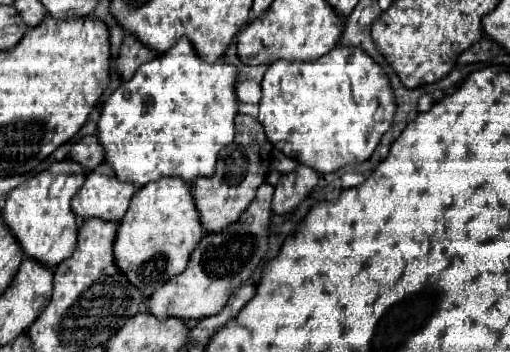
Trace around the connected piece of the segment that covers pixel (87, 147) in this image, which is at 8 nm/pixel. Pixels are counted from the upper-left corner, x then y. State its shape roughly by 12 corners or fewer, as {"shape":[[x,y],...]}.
{"shape":[[94,137],[74,143],[70,161],[84,171],[102,163],[102,145]]}

